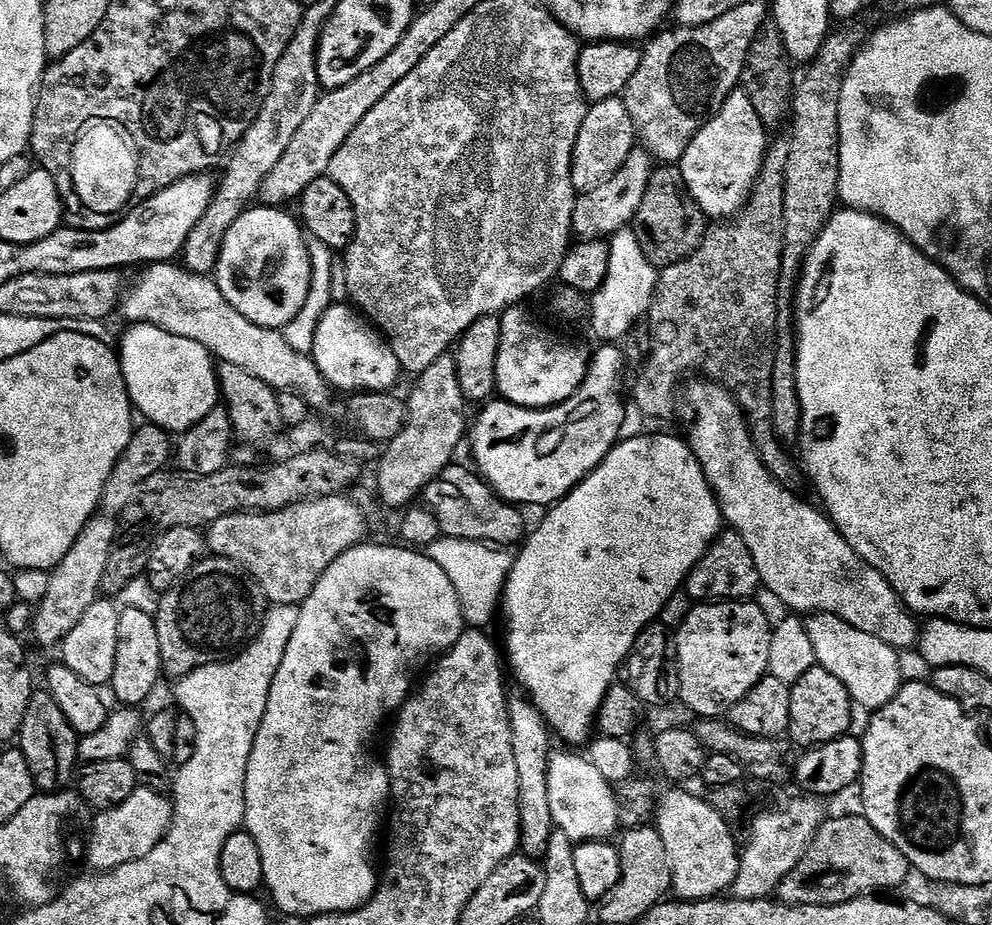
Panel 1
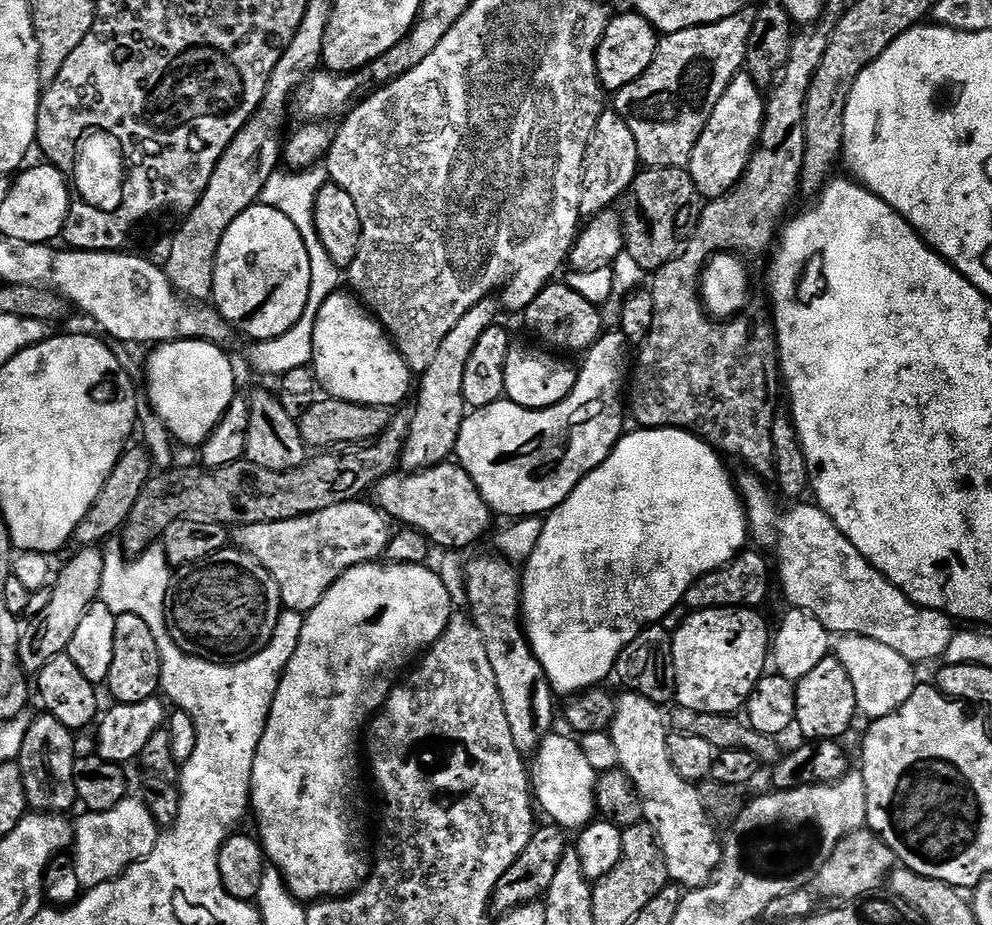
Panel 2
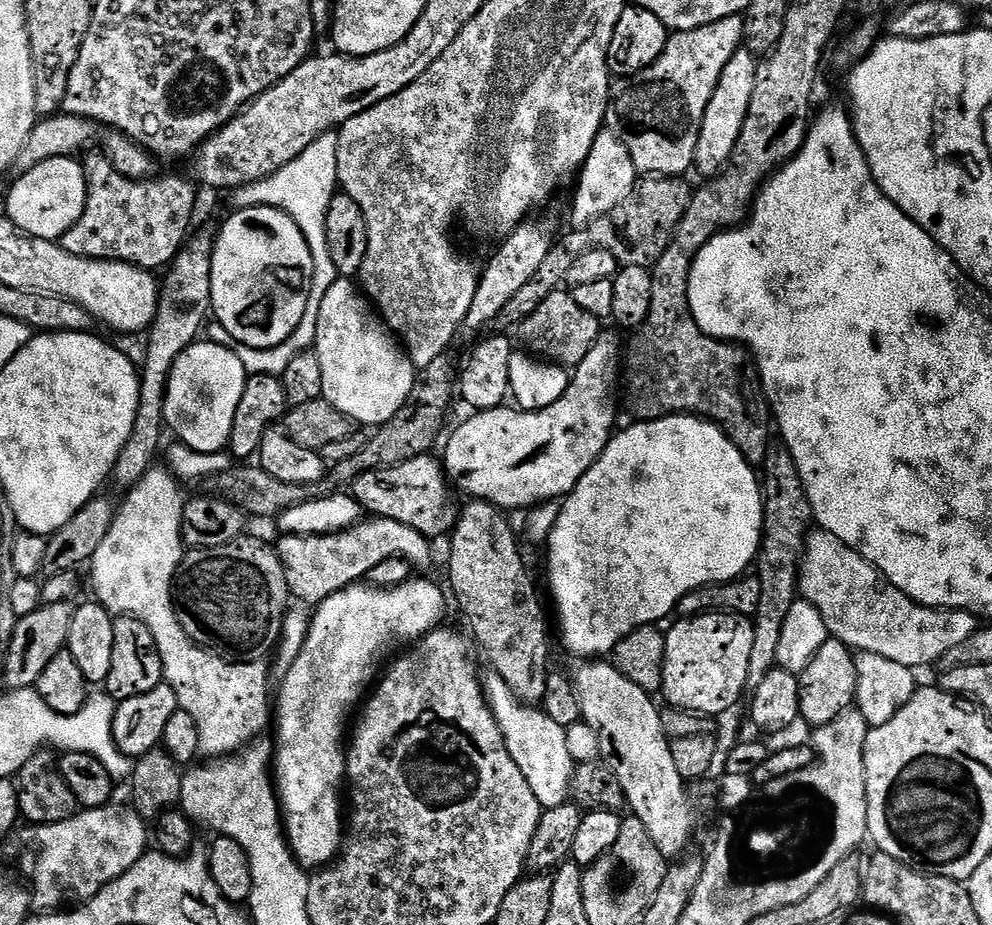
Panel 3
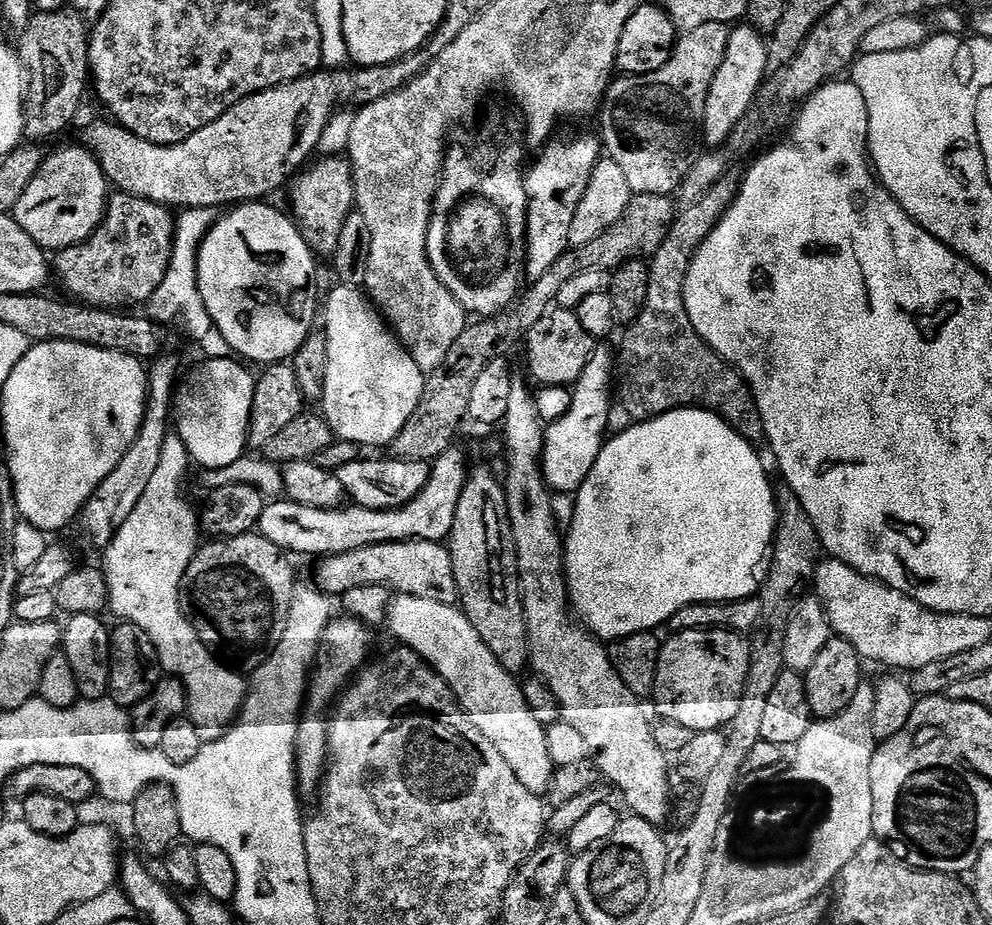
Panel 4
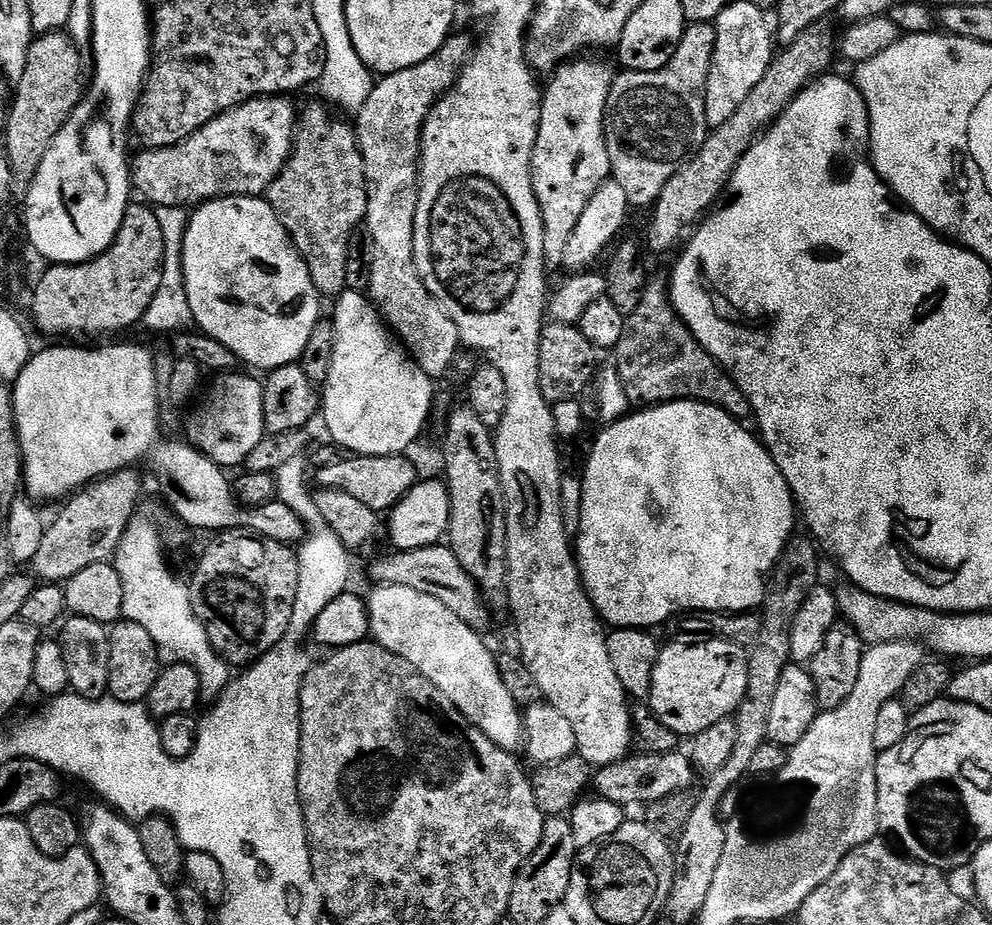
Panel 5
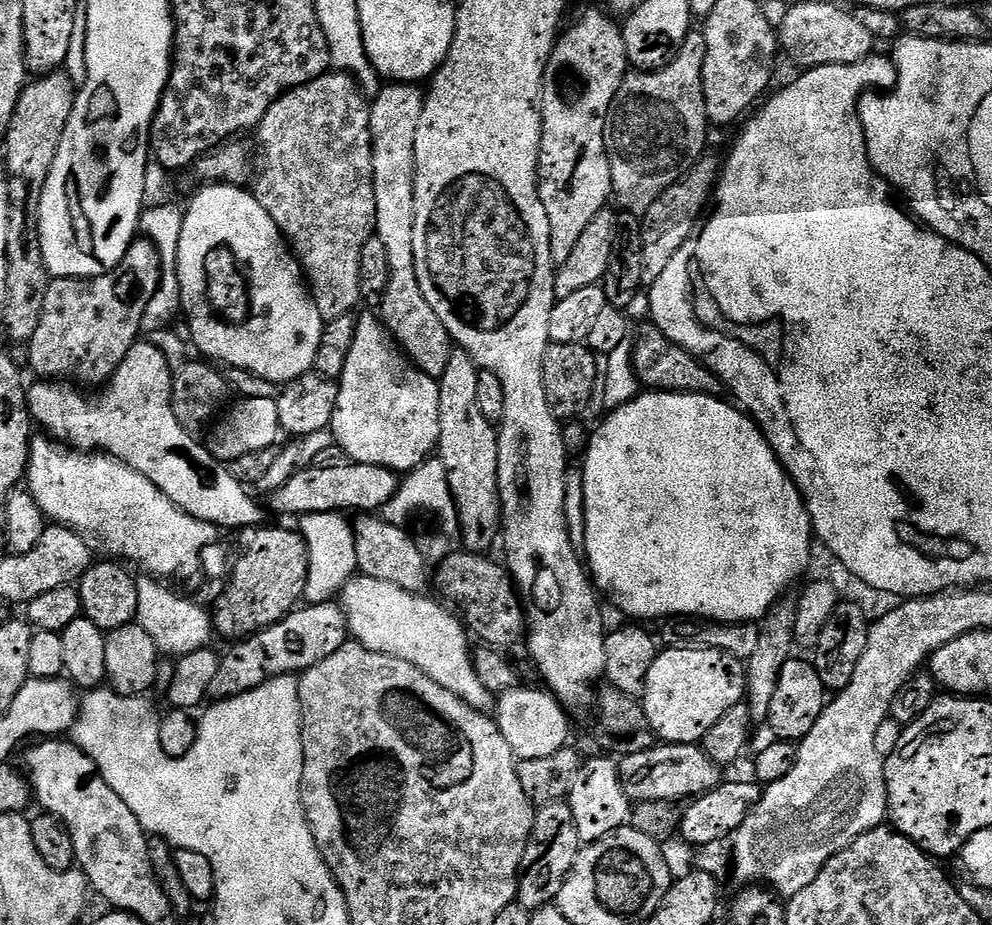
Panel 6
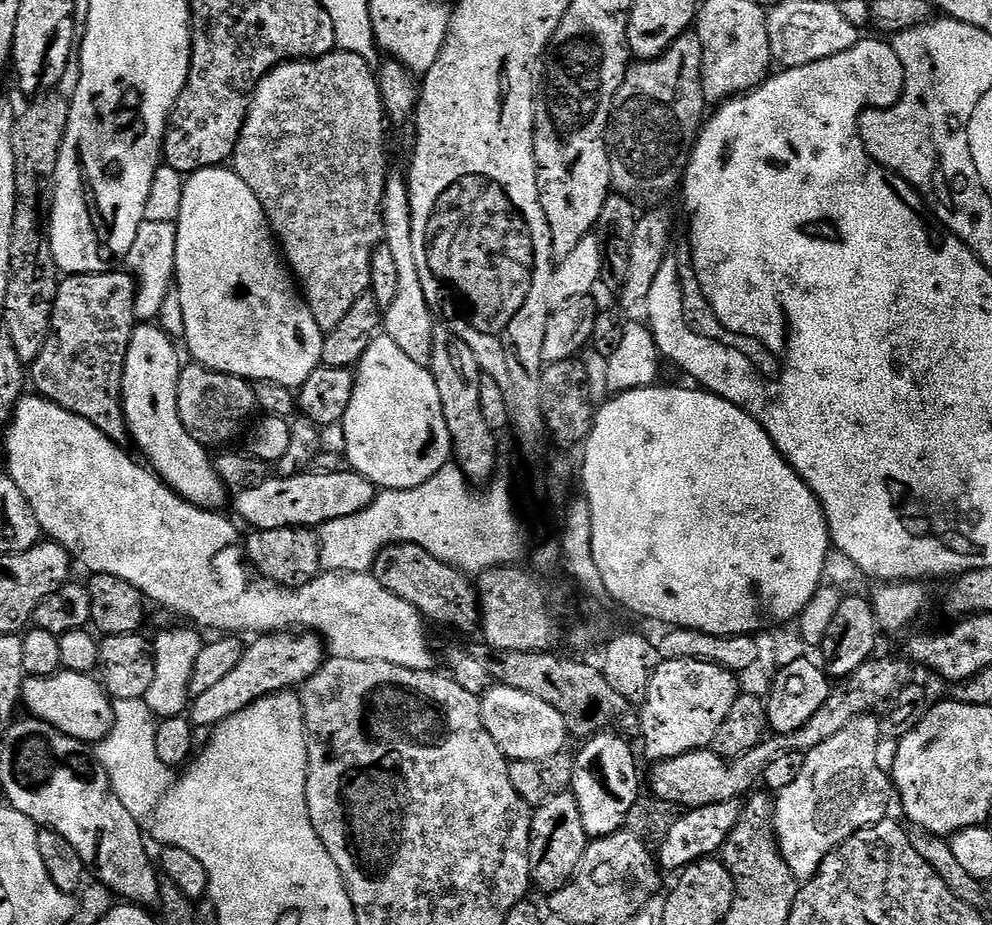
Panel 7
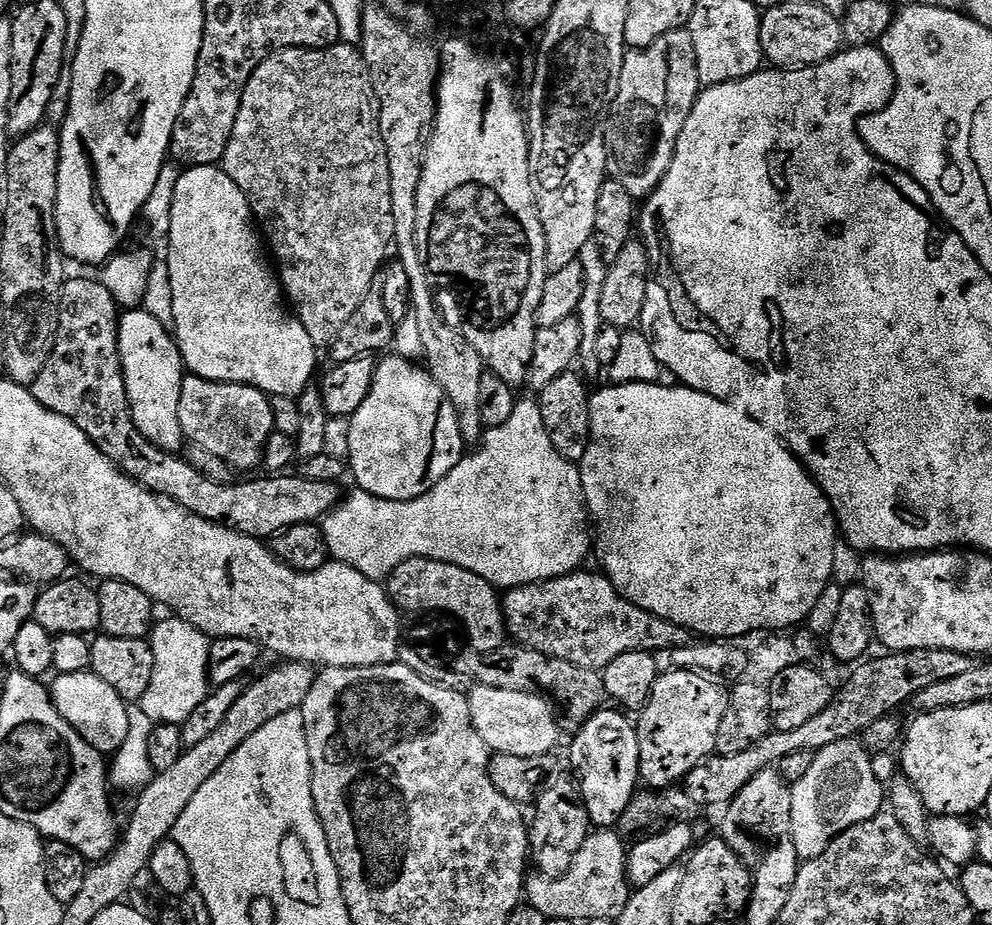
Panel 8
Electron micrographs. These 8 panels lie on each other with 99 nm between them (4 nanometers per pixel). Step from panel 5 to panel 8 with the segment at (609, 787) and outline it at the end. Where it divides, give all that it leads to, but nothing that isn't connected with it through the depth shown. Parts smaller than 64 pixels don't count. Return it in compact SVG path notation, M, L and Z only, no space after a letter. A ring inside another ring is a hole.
M909 648L883 655L877 660L868 658L857 663L852 668L850 680L833 695L830 703L818 714L814 714L814 718L802 722L802 726L773 730L766 738L762 738L762 742L754 742L754 746L746 750L738 750L738 754L713 754L694 766L686 777L689 798L700 804L726 806L738 794L738 790L742 790L742 786L754 778L754 774L779 765L786 754L815 754L842 738L862 734L883 716L895 713L899 704L911 701L917 693L926 690L926 686L934 686L934 682L946 682L946 678L954 678L955 675L962 674L962 670L970 670L973 665L967 655L941 648Z

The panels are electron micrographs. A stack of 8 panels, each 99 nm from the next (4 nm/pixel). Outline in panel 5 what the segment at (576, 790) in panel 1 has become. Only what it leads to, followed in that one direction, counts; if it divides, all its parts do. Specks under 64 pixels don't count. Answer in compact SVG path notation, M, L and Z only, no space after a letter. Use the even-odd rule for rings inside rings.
M381 584L373 589L373 592L366 596L371 639L386 650L398 654L398 658L410 662L410 666L414 666L426 679L434 682L434 686L438 686L438 690L442 690L442 694L446 694L446 698L454 702L456 709L474 727L480 728L486 738L490 738L490 742L494 742L505 752L519 753L519 748L521 751L526 744L522 708L516 703L510 690L506 690L506 682L502 682L497 657L492 657L491 650L484 645L485 637L466 626L466 622L462 622L462 618L458 618L454 610L446 610L446 606L438 602L438 598L430 598L430 594L410 590L410 586L393 584Z

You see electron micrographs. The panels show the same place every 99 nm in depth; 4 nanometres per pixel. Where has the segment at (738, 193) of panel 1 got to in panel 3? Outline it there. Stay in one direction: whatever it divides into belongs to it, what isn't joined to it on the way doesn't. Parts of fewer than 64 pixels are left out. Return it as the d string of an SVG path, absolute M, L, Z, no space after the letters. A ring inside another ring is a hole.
M747 50L736 52L734 58L730 58L714 90L714 98L710 98L710 106L706 106L702 130L698 134L698 150L694 165L695 171L700 171L704 178L711 178L720 173L734 154L734 146L738 146L738 138L742 134L742 126L746 122L750 102L754 98L757 67L758 60L753 53Z

